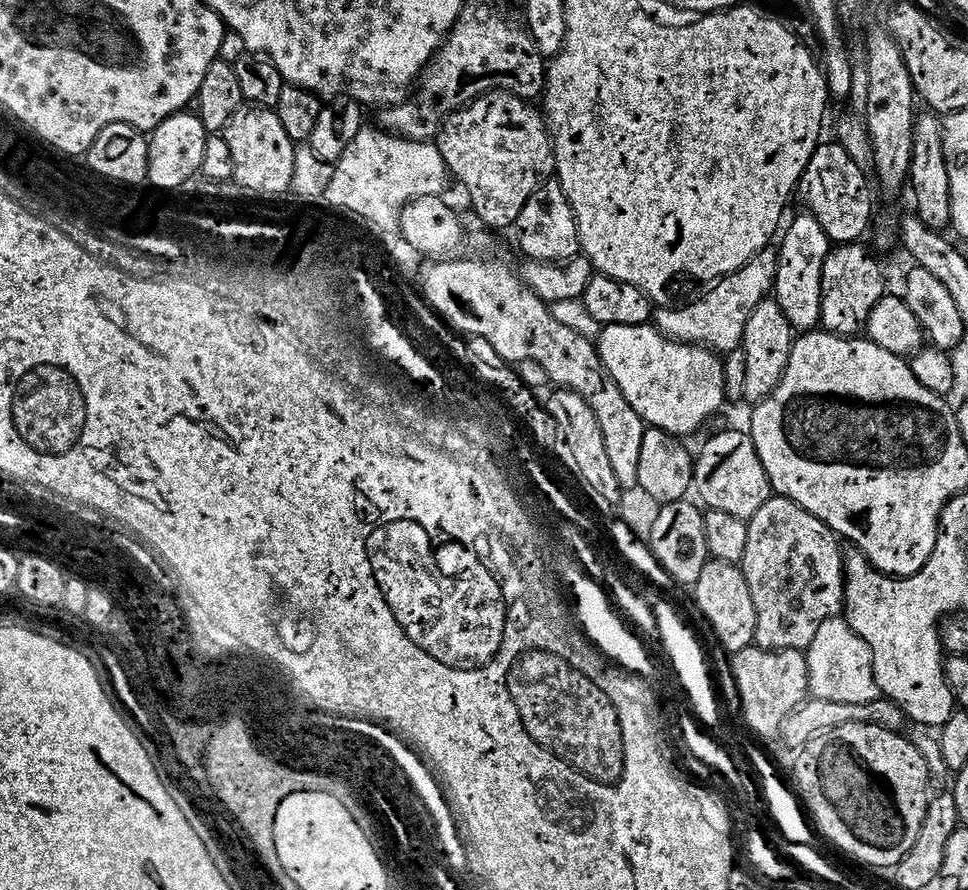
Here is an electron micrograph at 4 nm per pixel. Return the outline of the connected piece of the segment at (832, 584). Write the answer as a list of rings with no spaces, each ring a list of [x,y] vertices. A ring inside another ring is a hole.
[[[773,495],[766,506],[762,506],[762,510],[747,521],[747,525],[742,571],[750,608],[756,611],[755,647],[767,652],[804,652],[810,648],[815,636],[820,634],[820,629],[839,617],[846,608],[846,552],[840,549],[841,537],[821,520],[814,518],[814,514],[785,496]]]

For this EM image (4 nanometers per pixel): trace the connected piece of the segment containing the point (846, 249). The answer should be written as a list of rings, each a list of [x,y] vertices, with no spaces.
[[[849,242],[833,247],[824,260],[824,280],[820,284],[820,324],[823,331],[833,332],[835,336],[855,337],[852,328],[863,333],[874,306],[878,306],[878,302],[886,295],[884,272],[862,245],[860,242]]]

